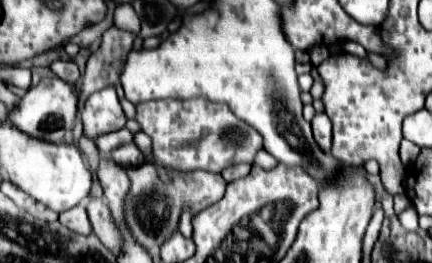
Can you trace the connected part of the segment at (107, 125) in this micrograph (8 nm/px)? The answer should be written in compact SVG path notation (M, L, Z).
M107 86L91 94L81 108L81 120L83 120L83 134L91 140L121 130L127 122L127 116L119 104L115 88Z

